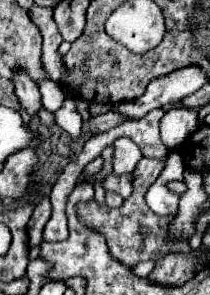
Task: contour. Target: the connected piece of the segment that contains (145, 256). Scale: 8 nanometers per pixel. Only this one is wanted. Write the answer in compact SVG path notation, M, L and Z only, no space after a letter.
M143 157L133 171L133 195L119 209L99 207L95 201L79 203L79 207L77 207L81 221L87 227L93 227L105 235L109 253L125 267L135 267L139 261L159 259L165 253L185 253L185 255L193 253L193 249L185 241L165 243L167 241L167 225L171 223L171 219L161 219L159 215L153 215L153 211L149 211L149 207L145 207L145 191L157 179L157 175L163 171L163 167L165 167L165 159L155 161L155 159Z

